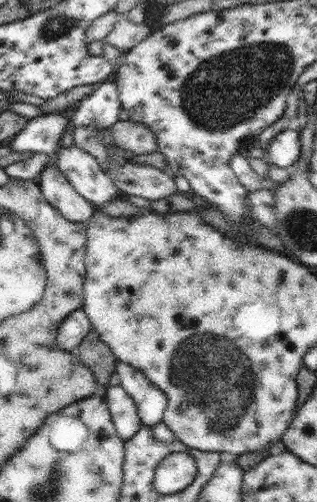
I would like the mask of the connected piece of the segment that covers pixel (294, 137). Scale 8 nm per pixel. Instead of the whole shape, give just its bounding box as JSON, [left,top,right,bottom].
[268,125,301,169]

